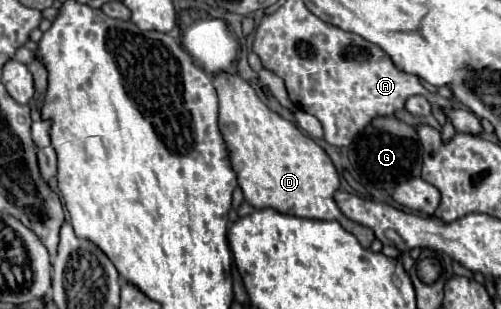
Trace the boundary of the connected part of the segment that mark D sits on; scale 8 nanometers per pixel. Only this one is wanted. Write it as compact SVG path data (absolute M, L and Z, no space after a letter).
M215 74L213 86L219 96L219 130L245 200L259 210L273 208L299 218L335 220L351 232L361 246L369 248L375 240L373 230L345 218L333 200L333 192L339 190L339 174L323 148L301 134L293 122L269 110L239 74Z

